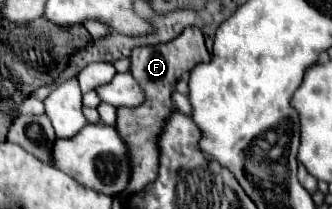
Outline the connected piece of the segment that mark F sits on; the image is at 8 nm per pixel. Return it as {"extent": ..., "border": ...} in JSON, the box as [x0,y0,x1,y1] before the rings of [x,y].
{"extent":[116,26,210,192],"border":[[[188,26],[180,36],[166,44],[158,46],[138,46],[130,54],[130,72],[134,80],[144,90],[144,102],[136,108],[118,108],[116,130],[126,142],[126,150],[130,150],[130,186],[126,192],[140,192],[146,184],[154,182],[158,176],[158,146],[156,136],[162,130],[166,116],[172,112],[172,88],[184,70],[192,70],[198,62],[208,62],[210,54],[204,44],[202,30],[196,26]]]}

